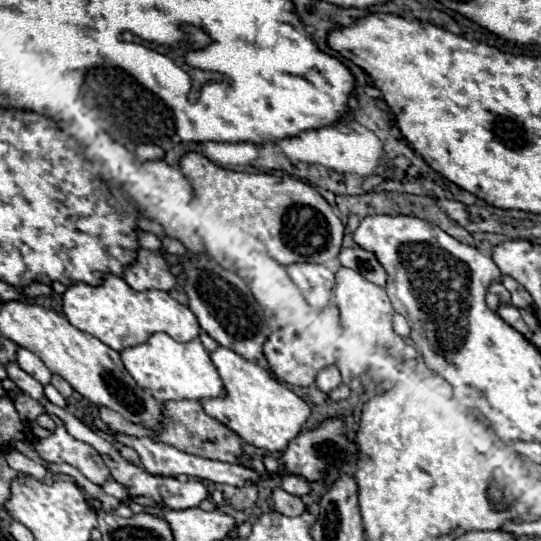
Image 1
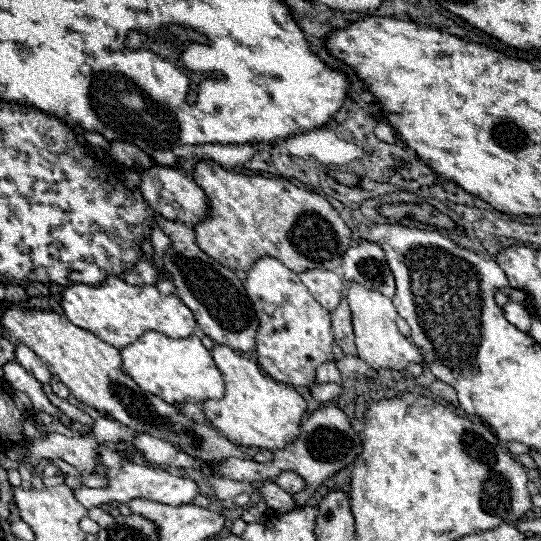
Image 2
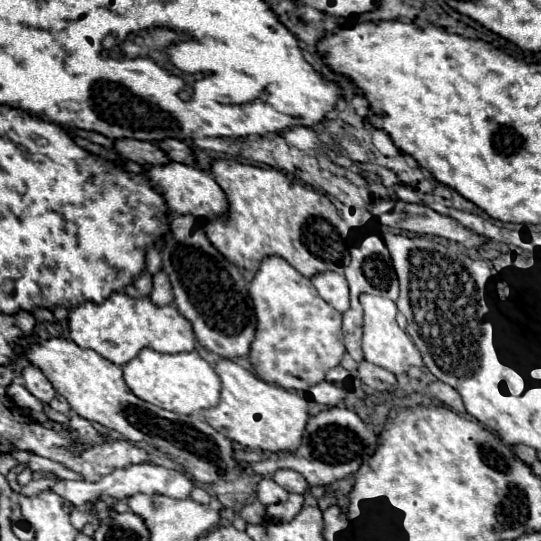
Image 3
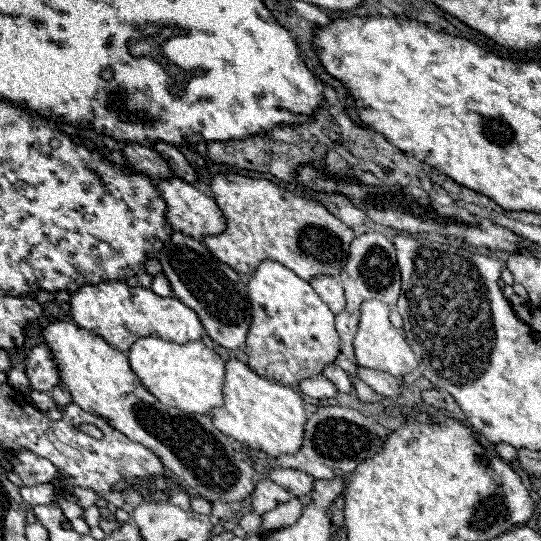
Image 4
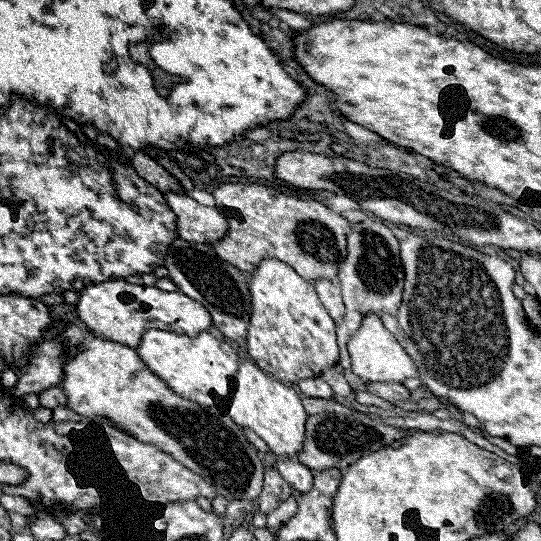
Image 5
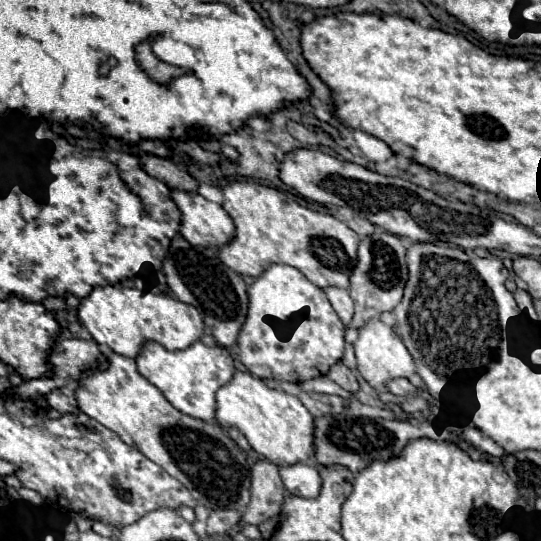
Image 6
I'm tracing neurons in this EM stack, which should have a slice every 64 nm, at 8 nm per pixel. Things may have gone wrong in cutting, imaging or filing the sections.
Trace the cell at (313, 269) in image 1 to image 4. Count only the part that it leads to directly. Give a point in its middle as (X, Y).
(331, 290)

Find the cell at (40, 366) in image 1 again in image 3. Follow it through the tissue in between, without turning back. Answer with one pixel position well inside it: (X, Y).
(38, 386)

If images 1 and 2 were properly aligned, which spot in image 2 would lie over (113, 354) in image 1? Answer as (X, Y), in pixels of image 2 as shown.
(108, 350)

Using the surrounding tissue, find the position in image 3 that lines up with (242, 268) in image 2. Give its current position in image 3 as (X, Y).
(248, 266)

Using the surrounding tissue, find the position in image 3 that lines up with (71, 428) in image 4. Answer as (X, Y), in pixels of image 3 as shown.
(68, 434)

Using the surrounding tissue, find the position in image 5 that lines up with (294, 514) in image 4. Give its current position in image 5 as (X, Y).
(294, 509)

